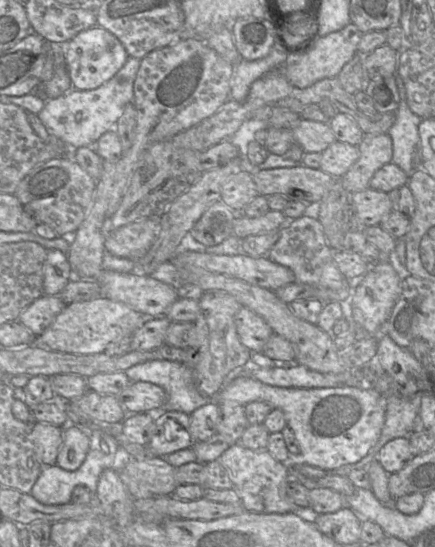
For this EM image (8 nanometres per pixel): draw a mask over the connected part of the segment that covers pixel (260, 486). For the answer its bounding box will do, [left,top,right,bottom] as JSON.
[217,443,297,514]

